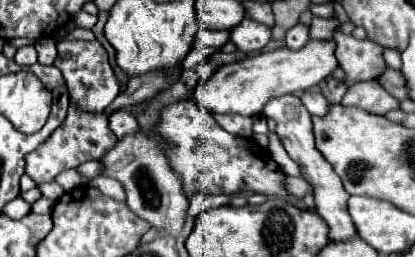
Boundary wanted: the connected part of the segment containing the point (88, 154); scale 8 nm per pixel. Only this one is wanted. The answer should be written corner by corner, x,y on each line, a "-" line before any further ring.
69,104
67,118
63,124
31,154
25,158
25,174
35,182
35,184
45,184
53,182
57,174
69,168
77,168
83,162
89,160
101,160
113,146
117,138
109,128
109,118
99,112
85,112
77,104

